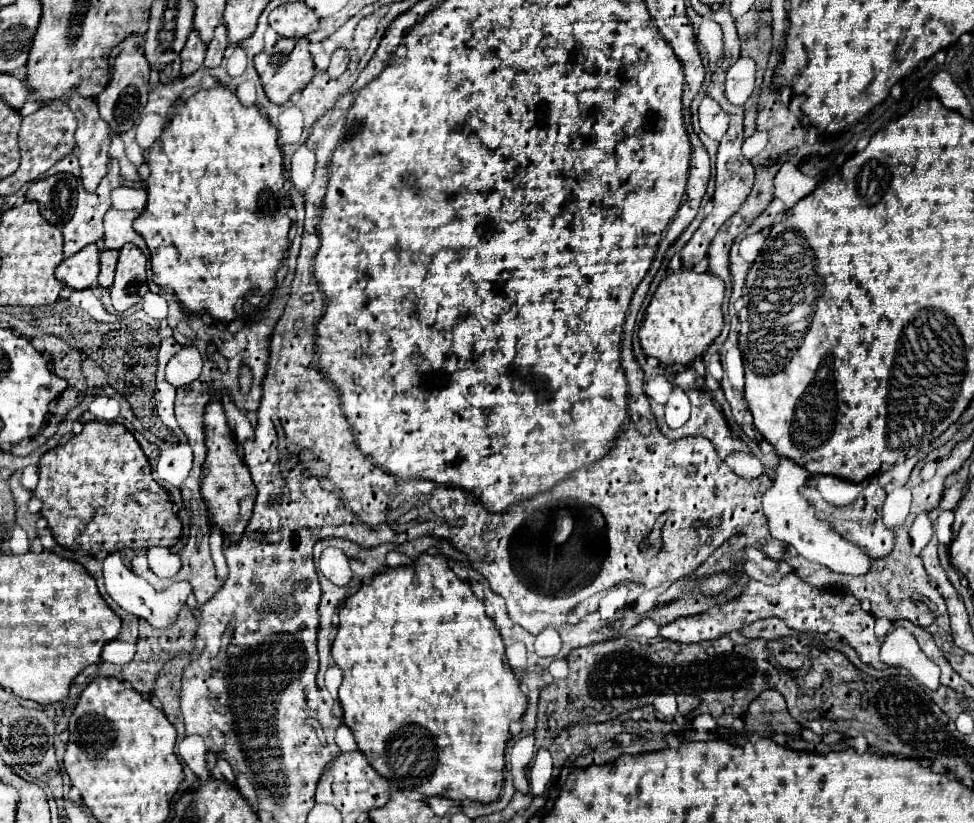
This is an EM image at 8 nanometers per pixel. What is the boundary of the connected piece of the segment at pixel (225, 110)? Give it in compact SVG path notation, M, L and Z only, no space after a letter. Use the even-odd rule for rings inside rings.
M213 87L209 91L197 91L185 105L177 107L177 113L171 117L169 125L163 129L161 137L151 145L147 153L147 165L151 169L151 175L147 179L147 193L149 201L141 217L135 219L133 227L139 235L143 235L149 251L151 251L151 265L153 265L153 281L161 287L171 287L175 295L179 297L181 305L193 313L193 315L209 315L213 321L219 323L231 323L237 317L245 317L245 303L249 303L255 309L261 309L263 299L271 295L271 291L277 287L277 271L283 265L285 253L289 249L289 225L291 219L287 211L291 209L289 193L285 191L285 177L283 177L283 157L281 149L277 145L277 129L259 113L257 107L245 107L239 103L237 95L231 93L225 87Z

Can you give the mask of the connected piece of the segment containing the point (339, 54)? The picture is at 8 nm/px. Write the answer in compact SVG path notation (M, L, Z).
M337 49L337 51L333 53L333 57L331 57L331 63L329 63L327 73L329 73L331 77L339 77L341 73L345 73L347 65L349 65L349 53L347 53L347 49Z

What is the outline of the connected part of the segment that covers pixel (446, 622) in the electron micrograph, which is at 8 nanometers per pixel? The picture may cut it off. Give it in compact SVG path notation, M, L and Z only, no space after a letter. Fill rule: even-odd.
M421 555L419 561L407 569L387 569L385 573L373 577L369 585L363 585L355 595L351 595L339 609L339 633L333 641L331 655L335 663L343 669L343 683L339 687L339 701L345 709L345 725L353 731L353 737L359 745L359 751L369 759L371 767L393 783L395 789L411 789L423 793L427 797L447 797L453 801L479 801L491 803L499 797L503 789L503 769L505 769L505 747L509 741L509 725L519 721L527 709L527 697L519 689L519 681L515 679L507 659L505 659L505 643L495 627L495 623L487 617L483 601L479 601L471 585L457 579L449 569L445 557L441 555Z

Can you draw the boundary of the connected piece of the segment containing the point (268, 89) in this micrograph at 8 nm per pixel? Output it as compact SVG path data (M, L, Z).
M279 37L279 41L273 45L273 49L259 53L253 59L253 63L255 63L255 69L261 77L261 83L263 83L263 89L267 93L269 101L275 105L287 103L289 97L295 91L301 91L311 81L311 77L315 75L315 65L313 65L311 53L309 53L309 41L305 37L301 37L301 39Z

